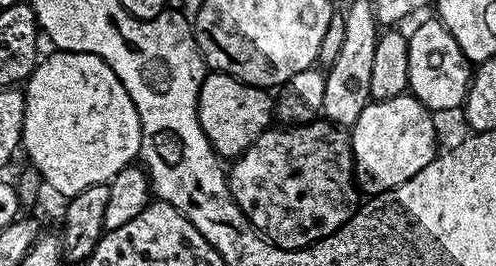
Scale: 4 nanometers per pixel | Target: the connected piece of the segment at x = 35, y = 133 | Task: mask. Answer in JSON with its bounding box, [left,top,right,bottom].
[21,50,141,197]

